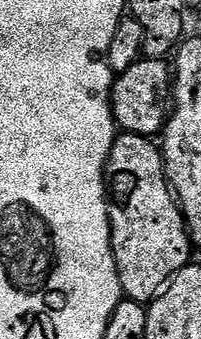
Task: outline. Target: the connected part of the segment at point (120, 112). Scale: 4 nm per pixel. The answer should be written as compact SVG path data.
M145 57L127 67L127 71L116 74L111 100L118 130L140 137L156 138L171 116L173 79L170 62L159 57Z

